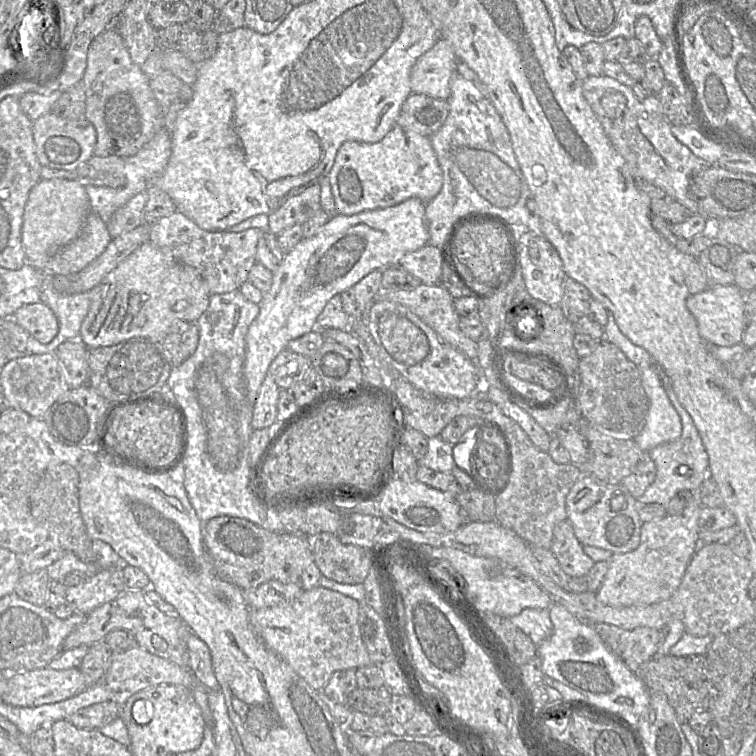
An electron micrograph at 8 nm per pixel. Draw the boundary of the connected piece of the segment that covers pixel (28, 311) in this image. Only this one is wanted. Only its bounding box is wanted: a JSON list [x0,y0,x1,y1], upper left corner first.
[13,303,59,343]

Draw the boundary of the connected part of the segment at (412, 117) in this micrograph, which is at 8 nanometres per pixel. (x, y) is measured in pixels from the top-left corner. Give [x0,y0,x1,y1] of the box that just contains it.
[396,93,449,137]

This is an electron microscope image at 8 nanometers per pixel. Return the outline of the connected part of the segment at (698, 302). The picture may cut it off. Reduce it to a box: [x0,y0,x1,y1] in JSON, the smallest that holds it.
[686,284,745,347]

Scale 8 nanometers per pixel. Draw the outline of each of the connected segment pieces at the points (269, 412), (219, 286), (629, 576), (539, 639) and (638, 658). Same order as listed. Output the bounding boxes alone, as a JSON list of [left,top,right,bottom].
[[251,375,280,430],[149,212,262,294],[596,493,702,606],[509,608,553,645],[594,623,661,673]]

